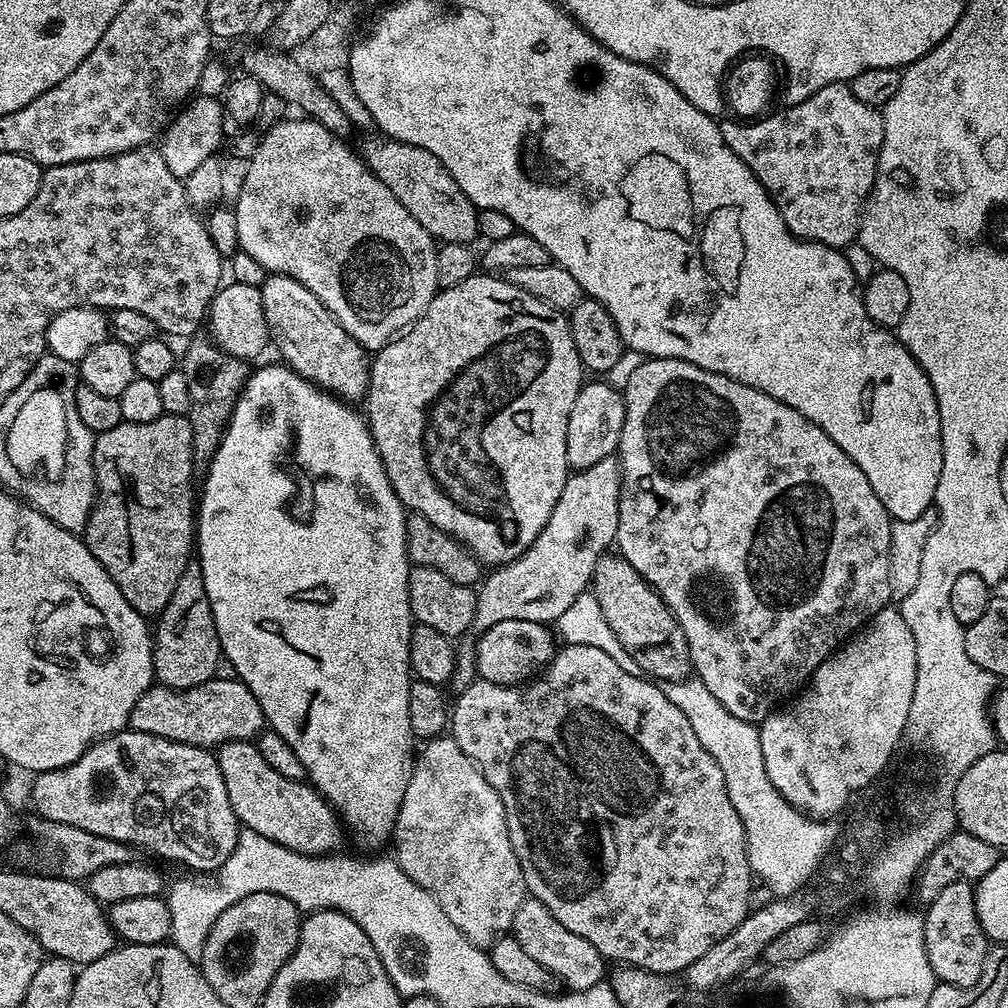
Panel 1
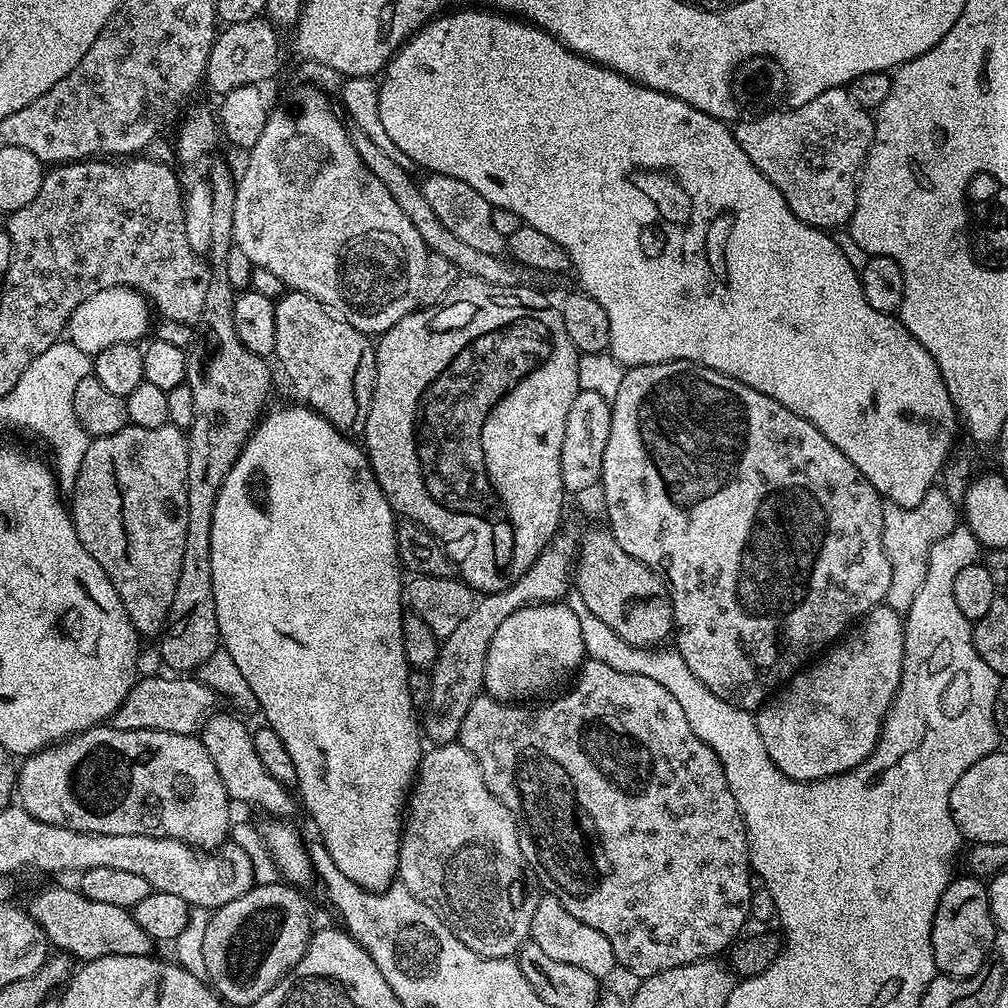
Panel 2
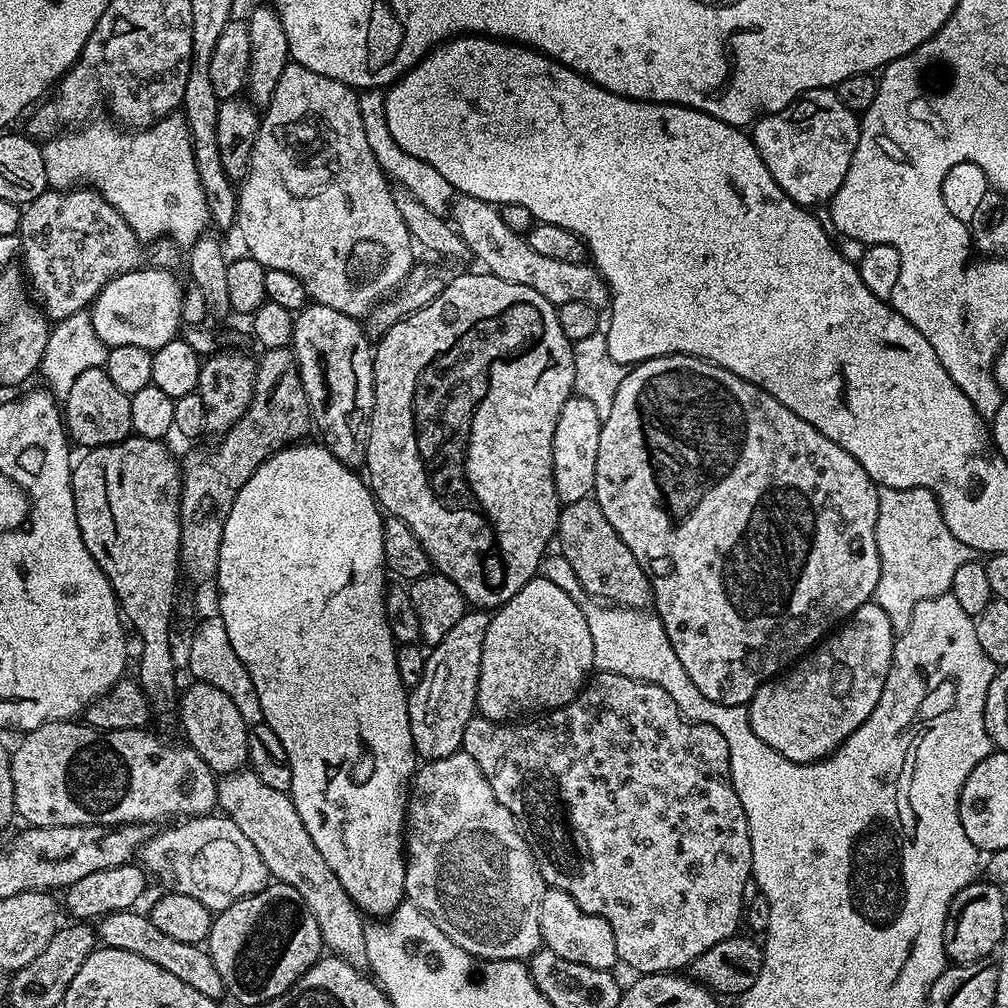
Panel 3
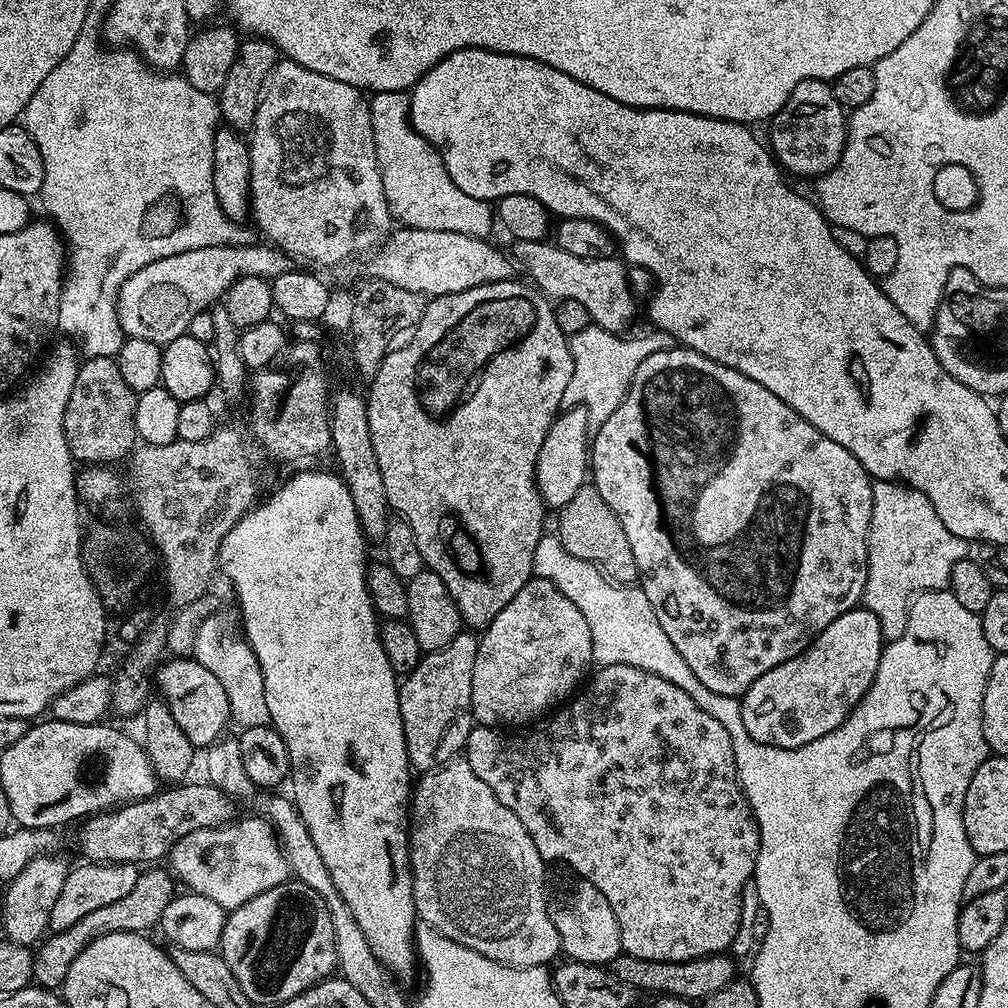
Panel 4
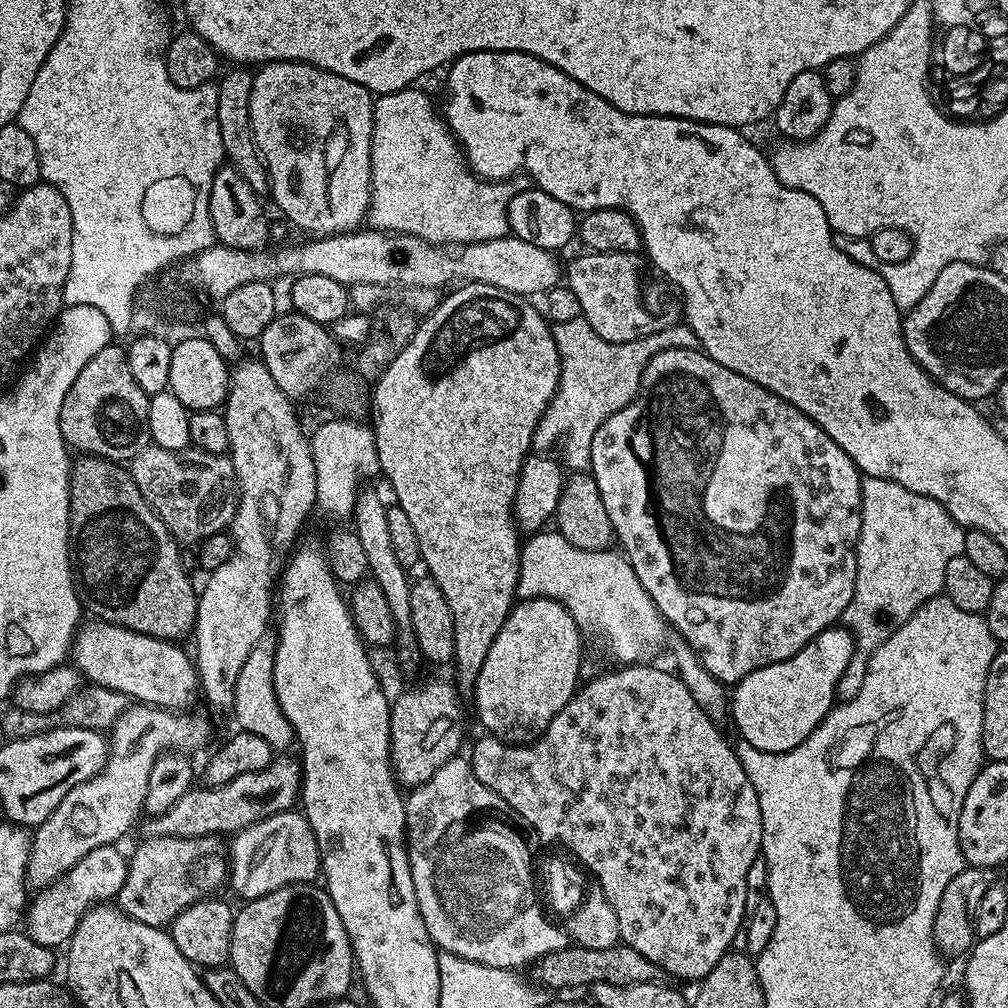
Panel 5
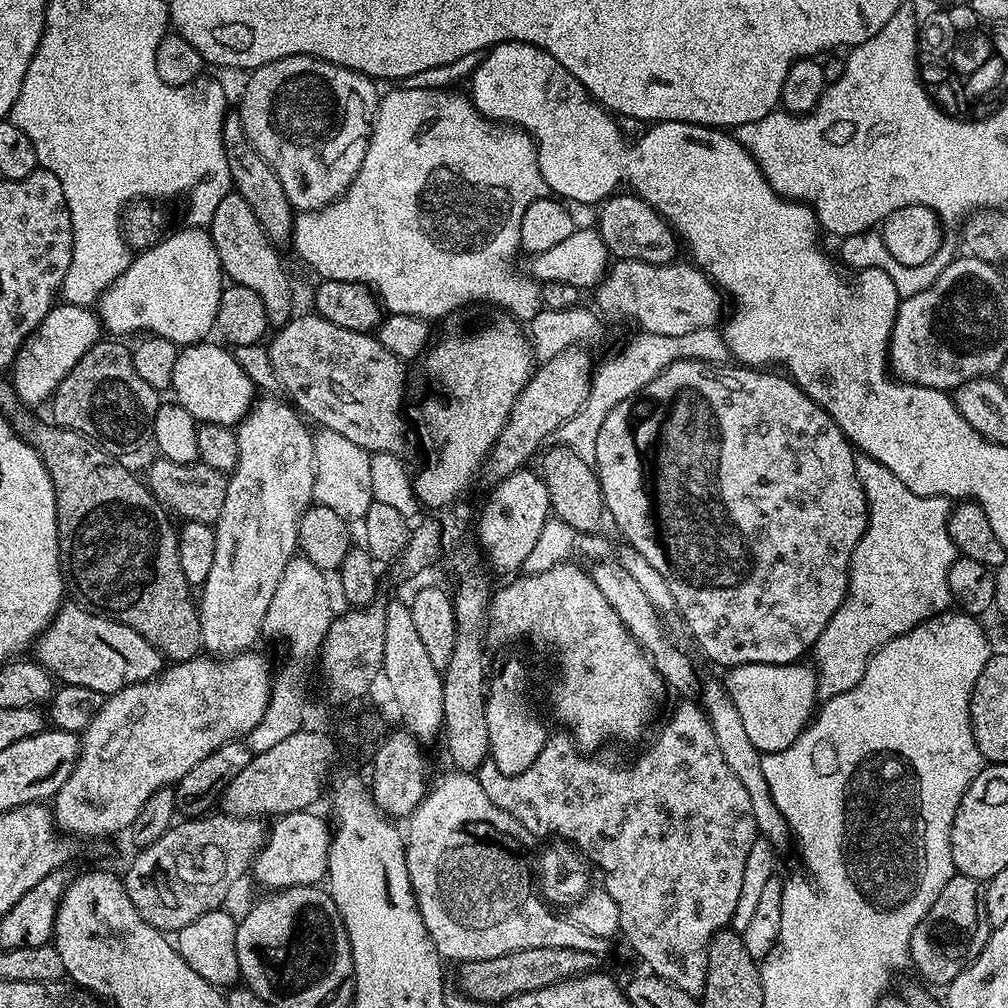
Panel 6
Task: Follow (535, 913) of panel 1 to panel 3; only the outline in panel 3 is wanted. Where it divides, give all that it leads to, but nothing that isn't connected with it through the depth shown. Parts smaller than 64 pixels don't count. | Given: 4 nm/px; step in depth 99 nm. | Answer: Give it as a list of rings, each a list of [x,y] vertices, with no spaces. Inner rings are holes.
[[[545,887],[538,926],[543,947],[554,950],[558,958],[566,958],[566,962],[582,962],[582,966],[594,966],[598,970],[617,967],[618,946],[614,946],[614,930],[610,930],[610,922],[598,914],[586,914],[566,890]]]

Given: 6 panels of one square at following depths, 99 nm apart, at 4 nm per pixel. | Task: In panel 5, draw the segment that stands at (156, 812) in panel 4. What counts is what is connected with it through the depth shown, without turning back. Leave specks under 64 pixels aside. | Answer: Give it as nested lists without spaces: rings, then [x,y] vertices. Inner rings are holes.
[[[288,754],[277,755],[262,770],[238,774],[230,782],[217,788],[193,787],[191,792],[182,794],[166,814],[158,814],[147,822],[149,837],[181,836],[198,838],[199,836],[227,837],[246,826],[262,822],[279,812],[290,812],[297,807],[300,798],[300,778],[302,765],[299,759],[292,760]]]

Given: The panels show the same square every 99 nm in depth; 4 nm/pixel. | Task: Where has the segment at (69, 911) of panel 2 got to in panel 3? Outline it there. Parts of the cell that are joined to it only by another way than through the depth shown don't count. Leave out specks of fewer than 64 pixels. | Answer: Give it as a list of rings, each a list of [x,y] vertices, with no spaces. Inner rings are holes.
[[[129,910],[99,917],[98,940],[105,948],[130,950],[130,954],[138,954],[149,962],[154,962],[154,966],[162,966],[162,970],[174,974],[174,978],[186,982],[186,986],[194,986],[194,990],[198,990],[198,994],[206,994],[206,998],[218,1001],[225,999],[222,974],[218,974],[214,958],[210,958],[207,947],[190,942],[177,942],[164,931],[158,930],[158,926],[154,926],[151,915],[144,913],[143,916],[140,910]]]

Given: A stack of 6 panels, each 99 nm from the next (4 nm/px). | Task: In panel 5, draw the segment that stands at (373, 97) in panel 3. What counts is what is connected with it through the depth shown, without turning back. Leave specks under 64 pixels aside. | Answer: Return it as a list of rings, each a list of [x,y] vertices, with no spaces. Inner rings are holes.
[[[409,86],[397,92],[386,92],[375,97],[372,105],[372,149],[370,150],[370,166],[372,167],[372,200],[368,204],[366,220],[373,229],[382,232],[400,232],[403,236],[417,236],[431,244],[441,246],[463,246],[466,244],[477,244],[486,242],[494,238],[502,238],[509,235],[508,227],[508,207],[515,198],[518,188],[515,183],[501,182],[498,180],[482,180],[474,175],[464,158],[464,153],[459,144],[456,143],[455,136],[448,130],[448,125],[444,123],[444,117],[432,105],[432,100],[424,92],[419,92],[419,87]]]

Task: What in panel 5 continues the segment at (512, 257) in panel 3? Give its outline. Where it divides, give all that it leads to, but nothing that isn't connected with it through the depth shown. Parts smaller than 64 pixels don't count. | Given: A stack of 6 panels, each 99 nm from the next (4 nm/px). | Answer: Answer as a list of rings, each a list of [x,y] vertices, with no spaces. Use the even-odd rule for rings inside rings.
[[[585,251],[572,265],[566,268],[566,287],[574,290],[580,303],[580,310],[585,320],[590,322],[594,334],[598,338],[606,338],[606,342],[625,344],[634,342],[643,336],[658,334],[662,330],[672,328],[682,320],[682,304],[674,295],[667,280],[648,263],[640,252],[601,252]]]

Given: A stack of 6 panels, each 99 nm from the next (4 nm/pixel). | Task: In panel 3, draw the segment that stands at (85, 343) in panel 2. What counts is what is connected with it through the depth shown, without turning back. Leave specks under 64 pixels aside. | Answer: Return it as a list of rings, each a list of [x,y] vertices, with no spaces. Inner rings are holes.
[[[141,266],[133,272],[114,277],[90,305],[92,325],[99,338],[109,348],[142,346],[147,352],[157,352],[166,342],[177,339],[184,319],[185,289],[180,280],[164,268]]]

